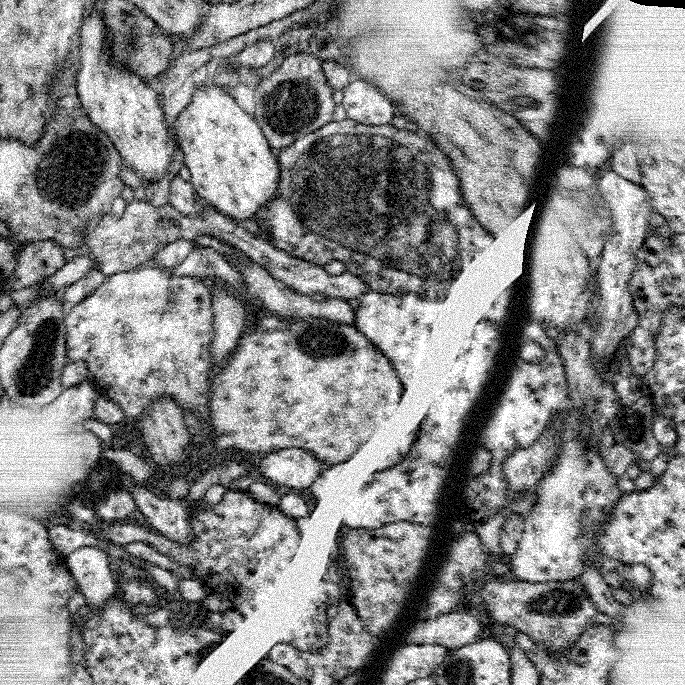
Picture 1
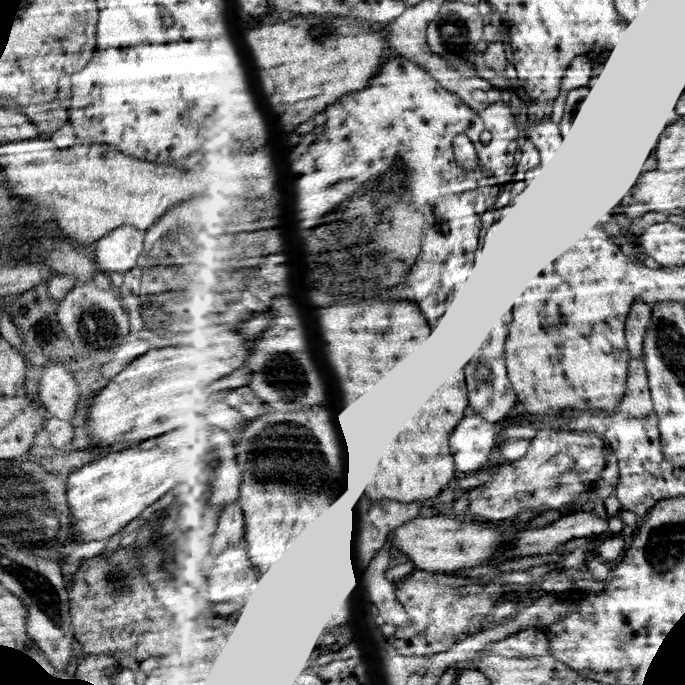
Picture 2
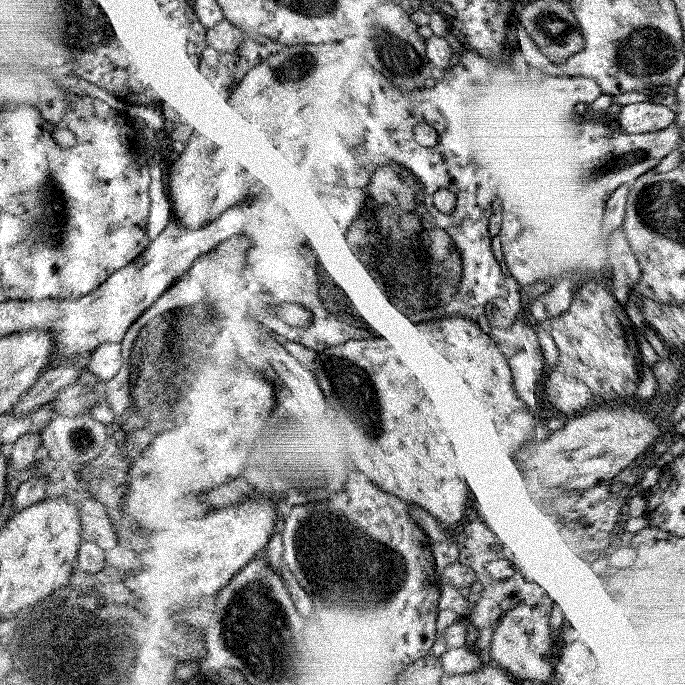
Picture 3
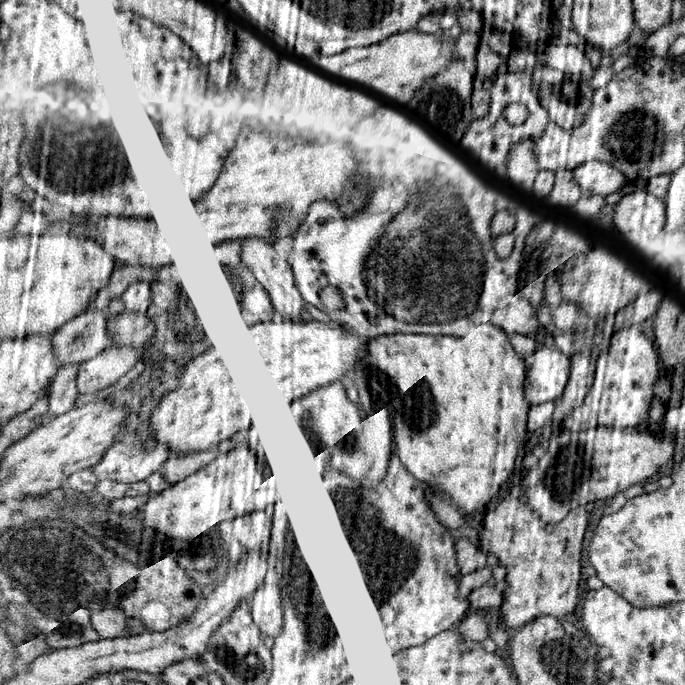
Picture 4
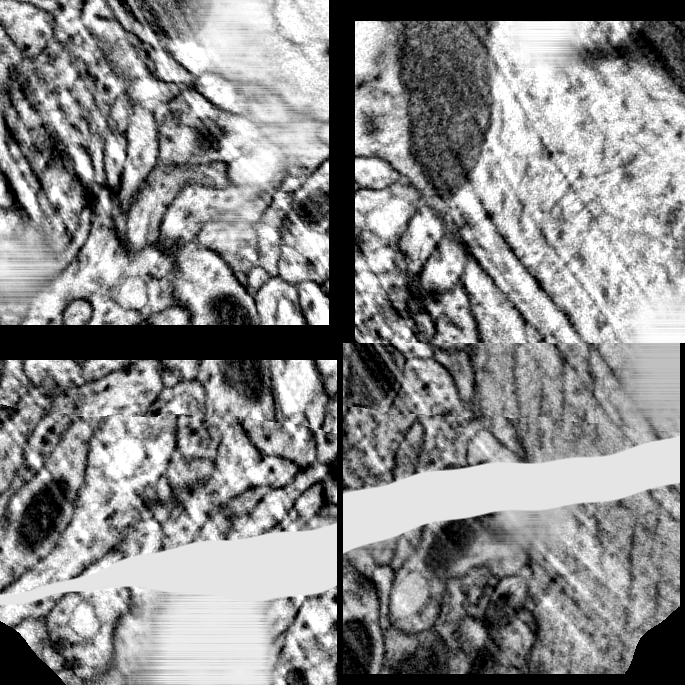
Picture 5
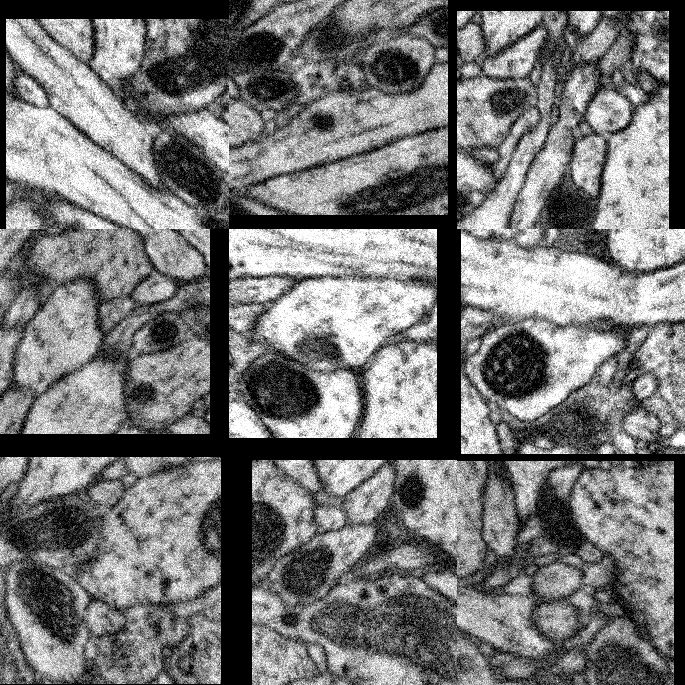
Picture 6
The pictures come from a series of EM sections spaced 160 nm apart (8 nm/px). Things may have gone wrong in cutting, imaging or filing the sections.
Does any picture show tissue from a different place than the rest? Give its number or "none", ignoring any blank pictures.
5

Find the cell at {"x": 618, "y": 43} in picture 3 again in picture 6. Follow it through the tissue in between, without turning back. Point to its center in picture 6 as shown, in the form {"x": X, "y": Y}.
{"x": 481, "y": 113}

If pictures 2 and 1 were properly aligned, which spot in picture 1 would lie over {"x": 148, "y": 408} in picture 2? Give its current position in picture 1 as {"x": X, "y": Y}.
{"x": 225, "y": 163}

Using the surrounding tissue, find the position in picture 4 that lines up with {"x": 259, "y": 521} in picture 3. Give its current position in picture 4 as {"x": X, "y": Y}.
{"x": 225, "y": 504}

